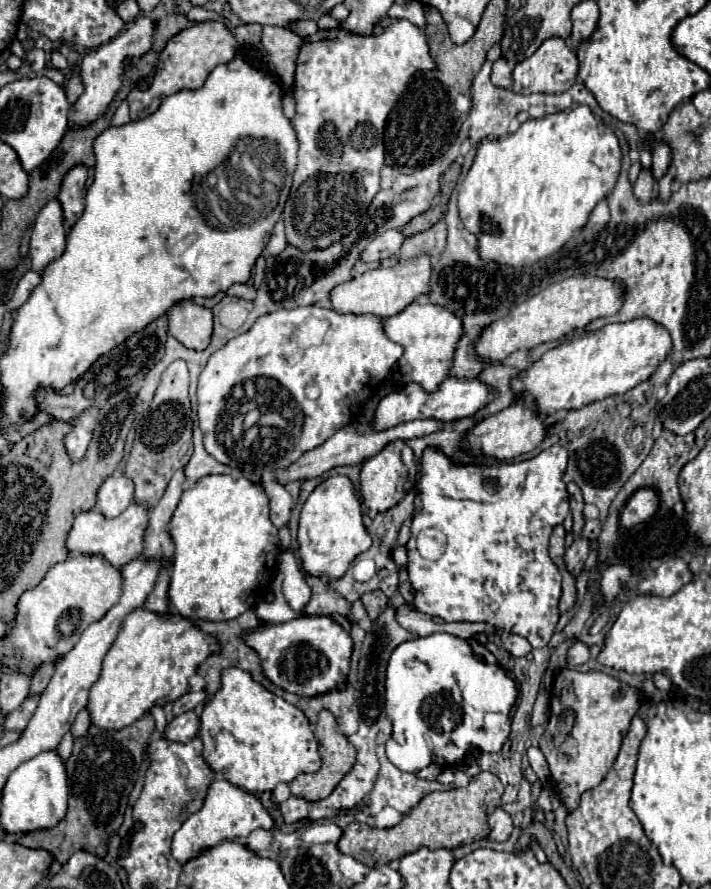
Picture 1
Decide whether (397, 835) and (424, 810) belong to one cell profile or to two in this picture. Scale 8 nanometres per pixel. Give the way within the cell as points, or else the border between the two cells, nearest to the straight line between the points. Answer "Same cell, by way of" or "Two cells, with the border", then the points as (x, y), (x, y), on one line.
Same cell, by way of (413, 827)

